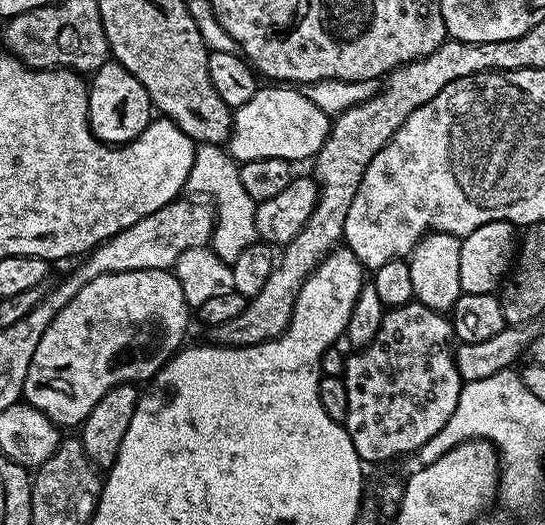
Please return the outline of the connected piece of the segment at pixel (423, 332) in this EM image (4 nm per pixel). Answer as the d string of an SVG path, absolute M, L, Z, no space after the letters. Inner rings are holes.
M414 299L406 305L392 306L383 323L379 323L373 344L346 356L343 376L347 387L347 419L343 424L362 462L389 461L423 448L432 437L441 437L447 419L455 411L455 403L459 403L463 384L453 364L454 341L450 318Z

